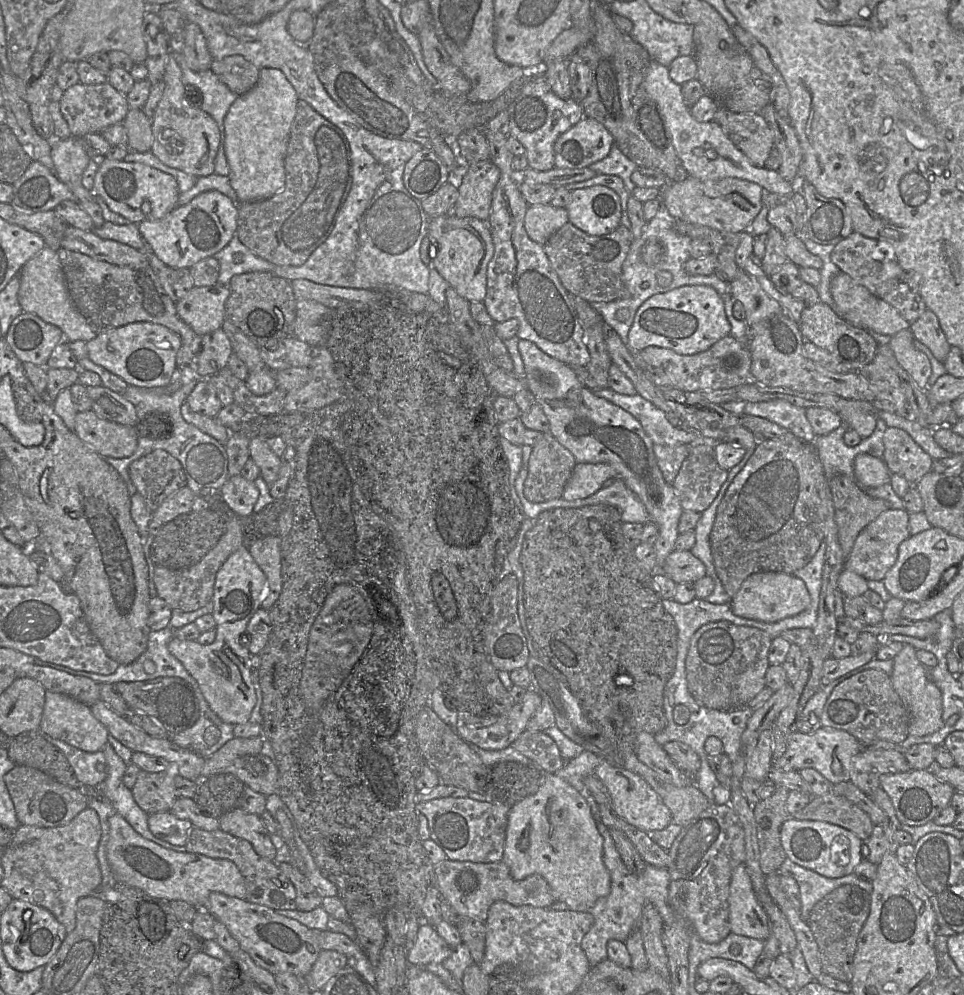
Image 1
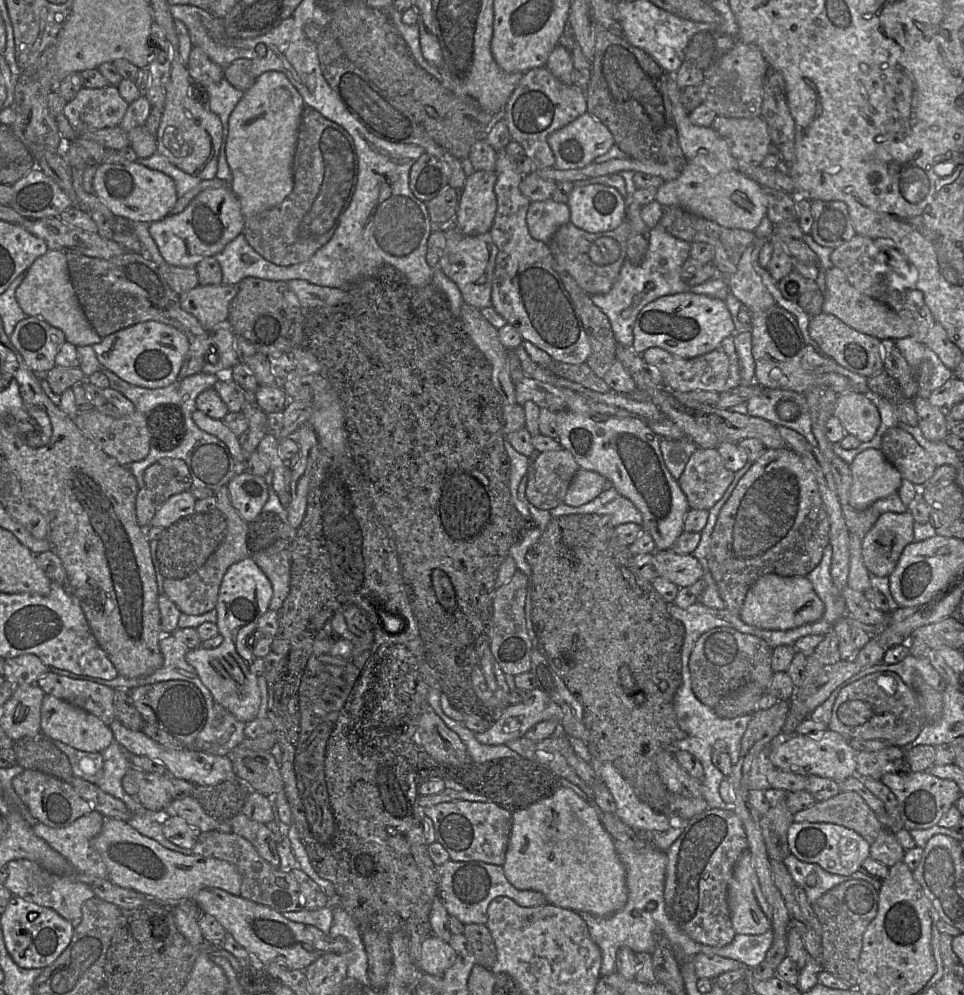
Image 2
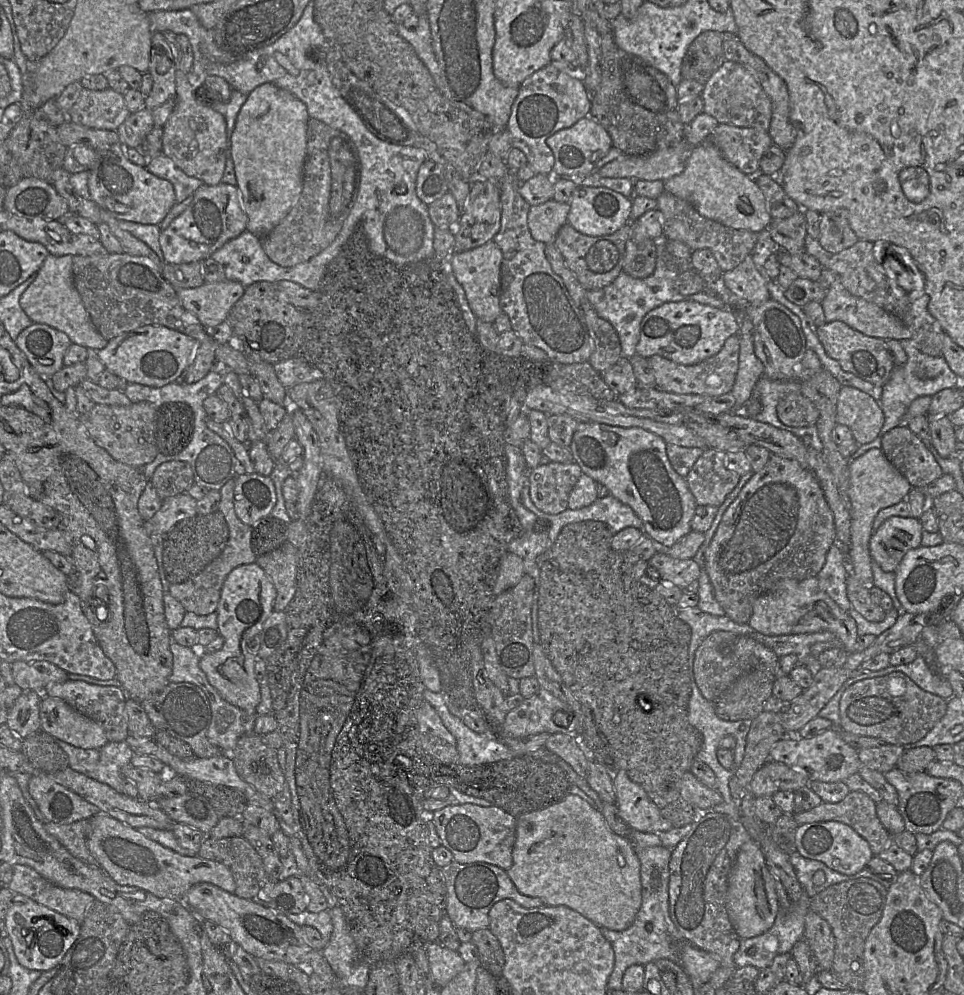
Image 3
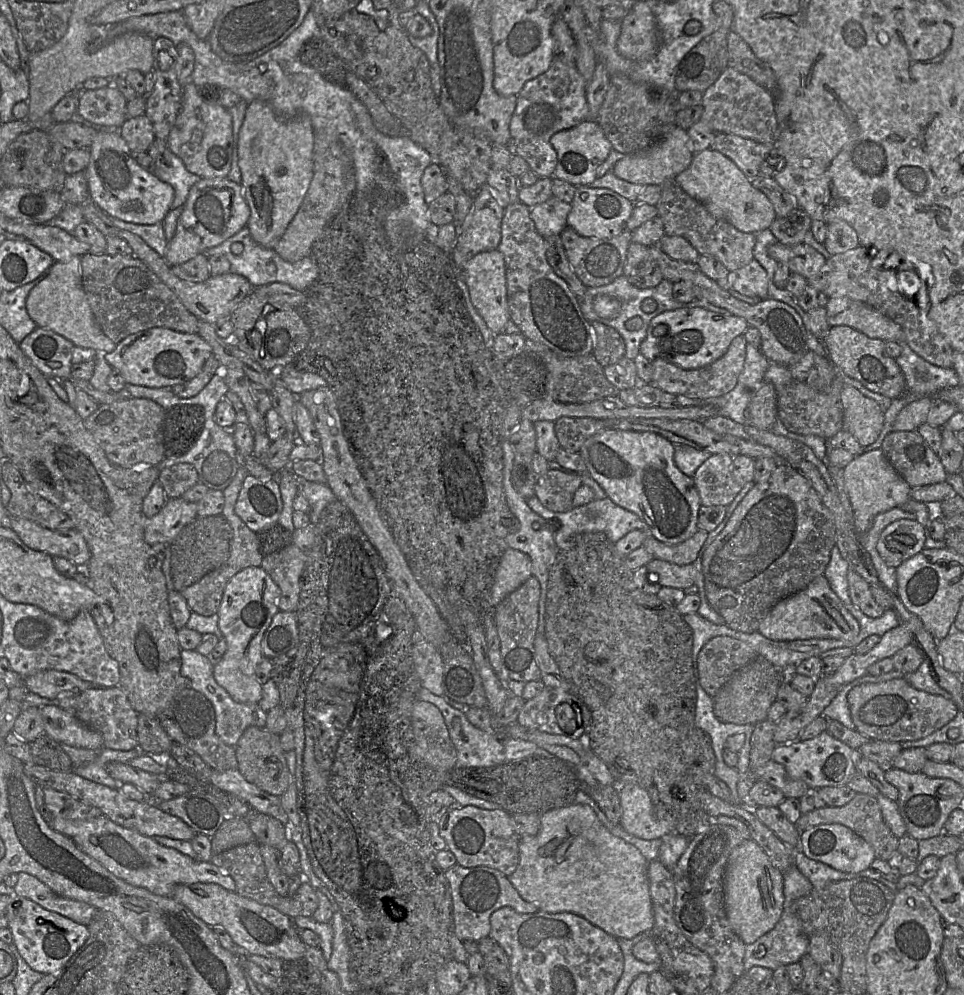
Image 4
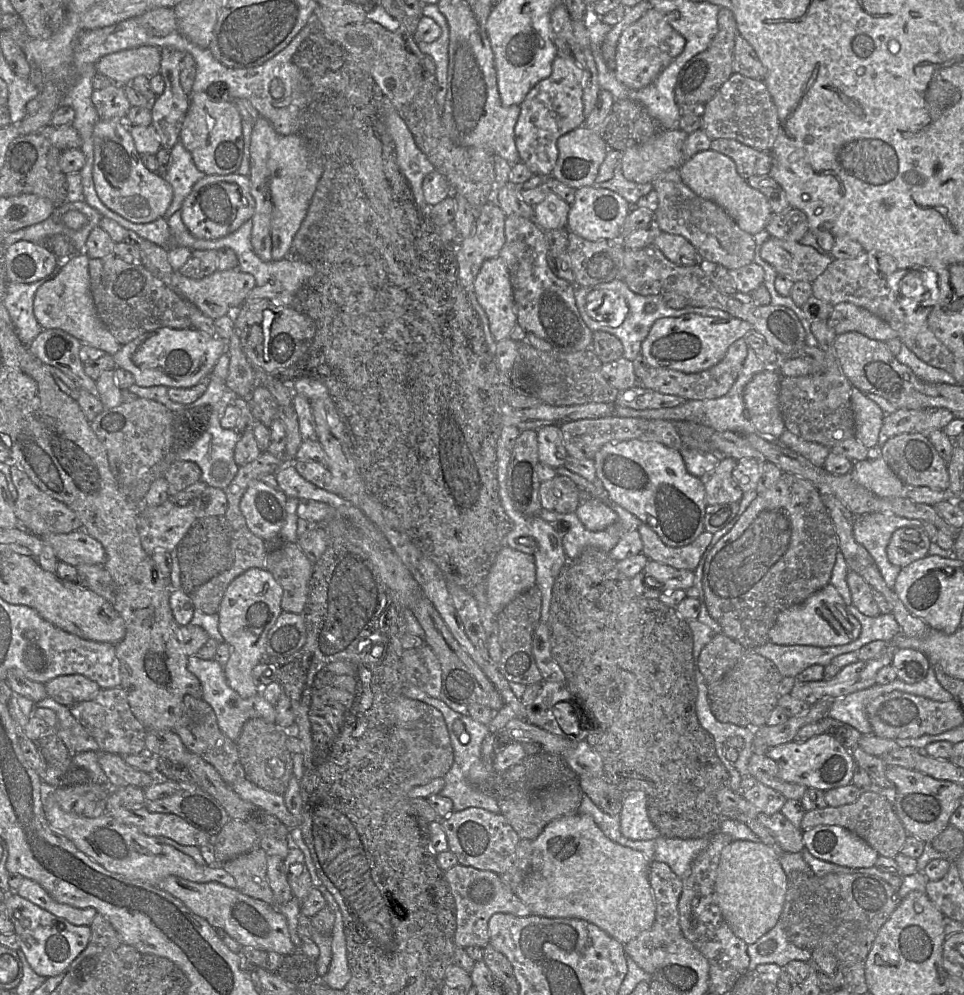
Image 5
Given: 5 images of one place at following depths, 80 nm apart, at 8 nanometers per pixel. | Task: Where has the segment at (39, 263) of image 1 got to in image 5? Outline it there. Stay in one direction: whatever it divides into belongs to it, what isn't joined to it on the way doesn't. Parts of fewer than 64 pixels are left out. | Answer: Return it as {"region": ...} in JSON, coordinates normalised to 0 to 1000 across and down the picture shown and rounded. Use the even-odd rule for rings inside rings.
{"region":[[[89,254],[77,255],[63,268],[60,266],[51,277],[43,280],[48,283],[37,292],[34,313],[45,331],[65,332],[80,340],[85,347],[101,350],[117,358],[127,347],[120,343],[101,316],[93,287],[92,261]]]}

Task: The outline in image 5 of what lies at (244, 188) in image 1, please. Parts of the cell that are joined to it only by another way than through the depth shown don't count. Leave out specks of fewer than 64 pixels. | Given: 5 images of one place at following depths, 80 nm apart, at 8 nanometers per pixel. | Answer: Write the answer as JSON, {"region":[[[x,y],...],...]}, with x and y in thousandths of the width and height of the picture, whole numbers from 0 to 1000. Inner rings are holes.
{"region":[[[267,119],[260,133],[258,179],[259,195],[265,203],[260,245],[271,261],[288,262],[301,256],[304,239],[334,174],[334,160],[321,154],[310,134],[290,136],[277,120]]]}

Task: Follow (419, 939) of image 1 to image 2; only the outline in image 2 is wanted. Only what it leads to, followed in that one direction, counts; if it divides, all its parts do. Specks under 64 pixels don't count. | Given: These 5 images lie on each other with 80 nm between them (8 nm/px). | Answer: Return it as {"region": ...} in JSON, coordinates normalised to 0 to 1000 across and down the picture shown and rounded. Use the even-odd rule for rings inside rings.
{"region":[[[450,939],[441,941],[437,948],[437,961],[433,972],[438,978],[459,982],[474,964],[474,957]]]}

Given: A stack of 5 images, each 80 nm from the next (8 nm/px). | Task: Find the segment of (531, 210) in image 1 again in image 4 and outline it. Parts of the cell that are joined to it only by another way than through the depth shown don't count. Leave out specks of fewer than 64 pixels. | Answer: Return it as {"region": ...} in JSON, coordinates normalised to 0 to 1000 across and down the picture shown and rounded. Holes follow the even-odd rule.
{"region":[[[572,197],[566,202],[549,208],[549,214],[556,232],[566,240],[581,236],[588,228],[588,217],[591,210],[591,204]]]}

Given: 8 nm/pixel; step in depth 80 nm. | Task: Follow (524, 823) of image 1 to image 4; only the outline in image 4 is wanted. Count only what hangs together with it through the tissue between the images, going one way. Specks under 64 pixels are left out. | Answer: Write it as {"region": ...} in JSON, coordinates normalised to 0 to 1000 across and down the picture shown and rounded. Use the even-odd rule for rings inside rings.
{"region":[[[593,807],[568,814],[561,817],[560,826],[561,830],[558,838],[555,840],[539,840],[538,867],[535,874],[527,881],[531,890],[545,906],[556,909],[559,915],[567,918],[591,917],[599,919],[638,943],[655,944],[665,938],[676,935],[678,931],[678,918],[673,895],[673,866],[658,849],[634,838],[620,823],[617,815],[609,808]]]}

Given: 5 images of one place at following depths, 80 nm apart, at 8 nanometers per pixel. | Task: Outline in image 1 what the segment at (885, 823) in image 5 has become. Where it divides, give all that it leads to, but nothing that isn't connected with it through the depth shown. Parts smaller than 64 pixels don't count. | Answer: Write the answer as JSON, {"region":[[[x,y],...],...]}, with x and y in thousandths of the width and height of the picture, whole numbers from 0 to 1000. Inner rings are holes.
{"region":[[[860,797],[842,801],[839,808],[824,820],[828,824],[856,825],[888,838],[895,846],[906,835],[901,820],[879,802]]]}

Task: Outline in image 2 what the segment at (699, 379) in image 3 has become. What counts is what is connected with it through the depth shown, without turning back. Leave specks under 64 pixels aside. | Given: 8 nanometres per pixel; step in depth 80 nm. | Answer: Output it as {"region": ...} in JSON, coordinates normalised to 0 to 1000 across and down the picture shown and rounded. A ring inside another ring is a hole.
{"region":[[[760,337],[752,340],[740,353],[720,360],[706,360],[683,349],[671,351],[665,358],[669,364],[686,375],[689,390],[697,395],[716,393],[749,395],[769,386],[767,360]]]}

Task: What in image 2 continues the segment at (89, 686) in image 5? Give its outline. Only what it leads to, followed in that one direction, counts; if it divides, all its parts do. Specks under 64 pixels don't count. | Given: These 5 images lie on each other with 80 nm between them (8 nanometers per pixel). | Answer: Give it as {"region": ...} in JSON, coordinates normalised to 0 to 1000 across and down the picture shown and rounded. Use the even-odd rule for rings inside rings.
{"region":[[[33,657],[6,661],[4,664],[5,682],[19,688],[38,687],[38,684],[52,675],[51,669]]]}

